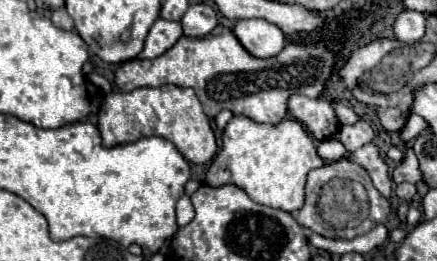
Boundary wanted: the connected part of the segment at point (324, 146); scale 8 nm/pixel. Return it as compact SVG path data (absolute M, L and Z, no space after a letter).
M326 139L326 141L318 143L318 155L326 161L336 161L336 159L342 159L344 155L348 155L348 151L340 141Z

